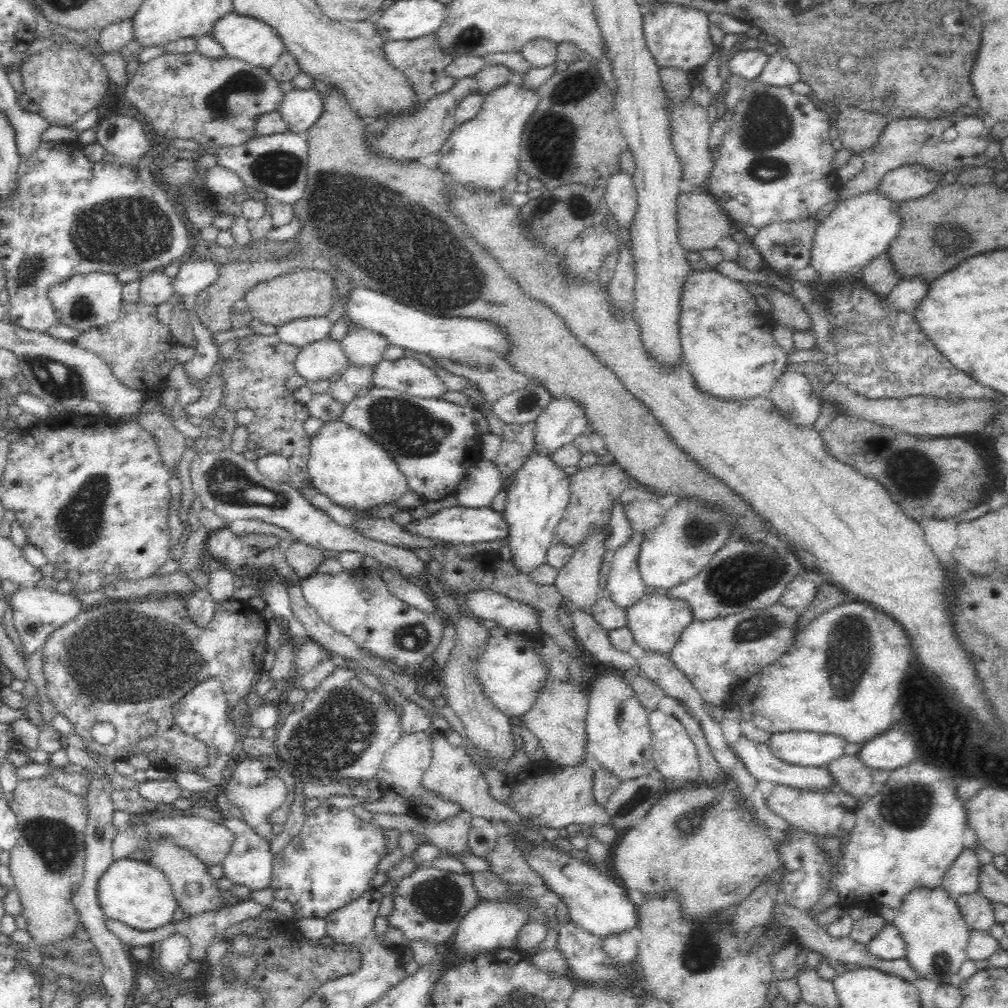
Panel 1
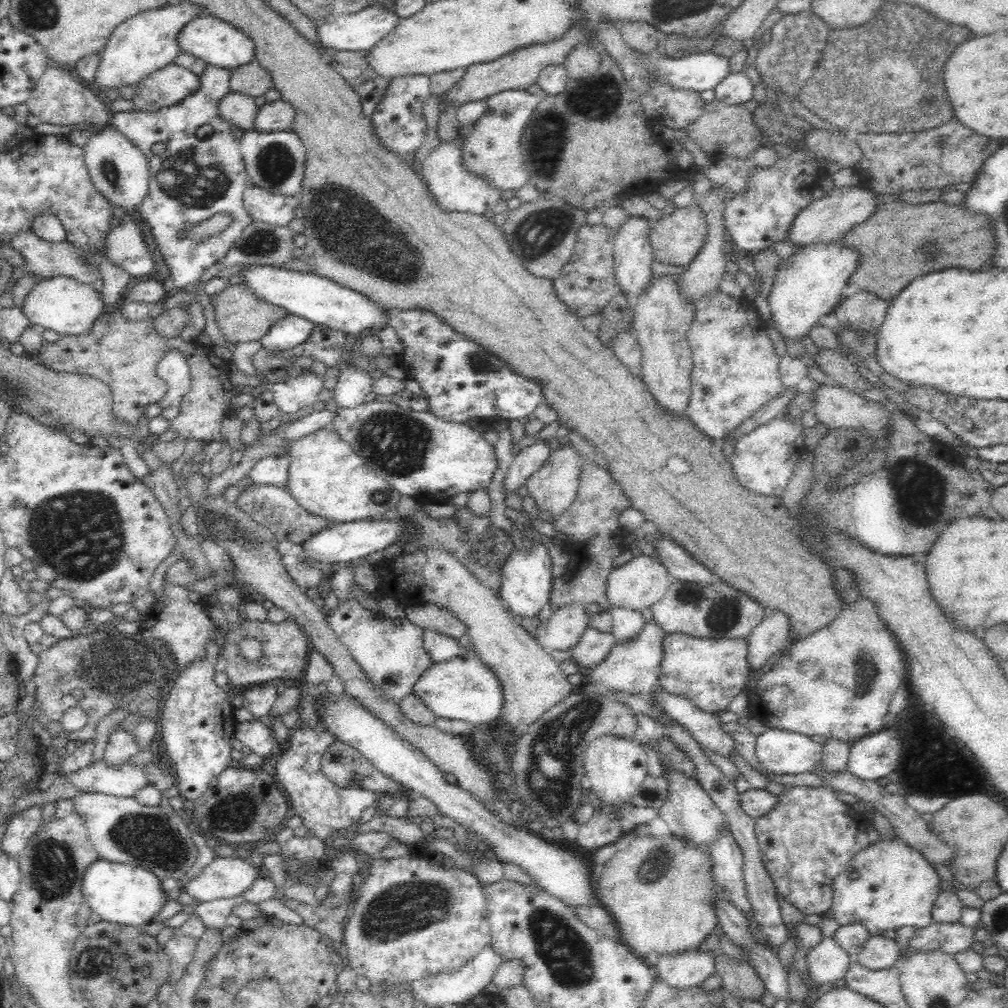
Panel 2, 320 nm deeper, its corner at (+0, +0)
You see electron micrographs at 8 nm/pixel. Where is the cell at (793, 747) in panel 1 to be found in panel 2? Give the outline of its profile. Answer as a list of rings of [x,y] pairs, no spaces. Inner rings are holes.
[[[768,727],[757,735],[755,751],[764,770],[774,774],[808,772],[822,759],[822,745],[809,736]]]

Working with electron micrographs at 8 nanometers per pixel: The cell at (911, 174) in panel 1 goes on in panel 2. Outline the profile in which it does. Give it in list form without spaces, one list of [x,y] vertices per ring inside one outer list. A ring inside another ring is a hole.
[[[834,187],[820,199],[814,199],[806,208],[802,208],[788,230],[784,241],[791,242],[794,246],[806,246],[812,243],[821,243],[840,239],[850,228],[868,220],[876,210],[876,196],[874,189],[858,187]]]

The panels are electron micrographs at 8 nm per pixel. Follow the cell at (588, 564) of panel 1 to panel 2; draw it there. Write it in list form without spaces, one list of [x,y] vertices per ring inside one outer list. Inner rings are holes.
[[[582,605],[556,609],[534,634],[538,645],[548,653],[570,650],[588,627],[588,615]]]

